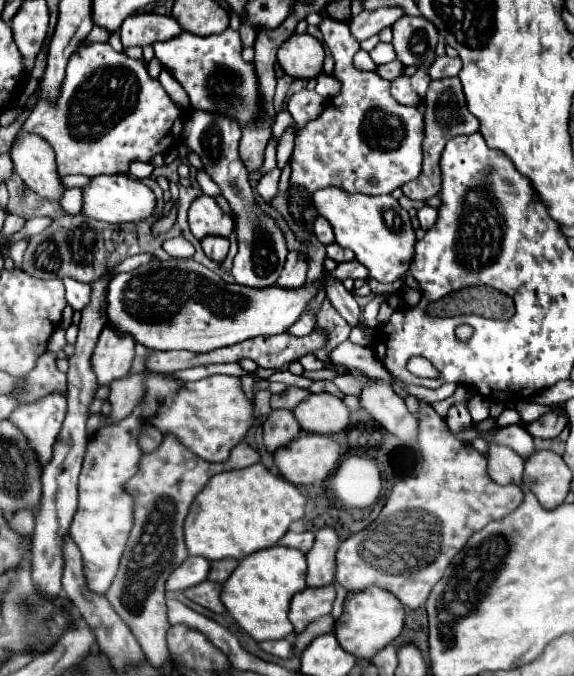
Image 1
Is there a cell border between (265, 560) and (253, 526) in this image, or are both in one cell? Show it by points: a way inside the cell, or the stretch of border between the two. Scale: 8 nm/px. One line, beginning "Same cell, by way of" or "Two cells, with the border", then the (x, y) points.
Two cells, with the border (239, 560), (244, 559), (247, 555), (252, 555), (255, 551), (267, 550), (269, 547), (274, 547), (278, 544)

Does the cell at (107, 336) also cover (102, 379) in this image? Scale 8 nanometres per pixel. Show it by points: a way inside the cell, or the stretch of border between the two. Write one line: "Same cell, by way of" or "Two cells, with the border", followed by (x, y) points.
Same cell, by way of (101, 348), (108, 356)

